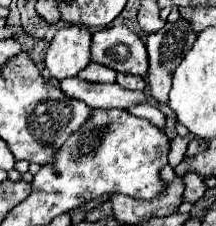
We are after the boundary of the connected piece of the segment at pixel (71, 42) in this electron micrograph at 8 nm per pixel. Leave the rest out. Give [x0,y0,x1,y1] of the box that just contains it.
[45,25,91,81]

